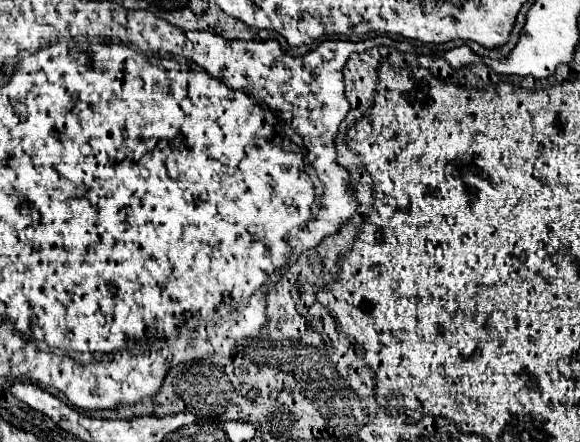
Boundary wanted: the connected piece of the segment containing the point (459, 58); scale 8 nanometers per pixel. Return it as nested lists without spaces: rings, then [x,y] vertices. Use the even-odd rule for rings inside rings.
[[[453,47],[453,49],[449,49],[449,51],[445,51],[445,55],[443,55],[443,59],[449,63],[449,67],[453,69],[453,71],[457,71],[457,69],[465,69],[465,67],[469,67],[469,65],[473,65],[473,63],[479,63],[479,57],[469,49],[469,47]]]

